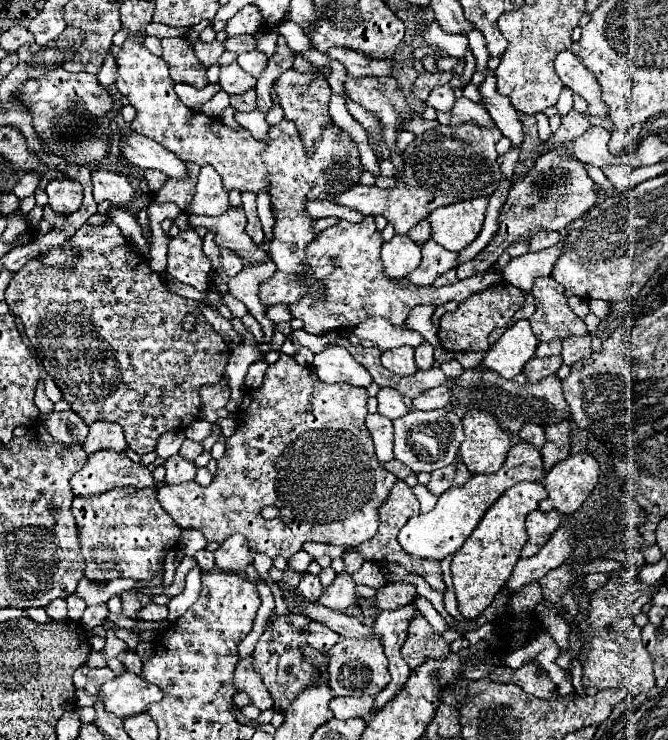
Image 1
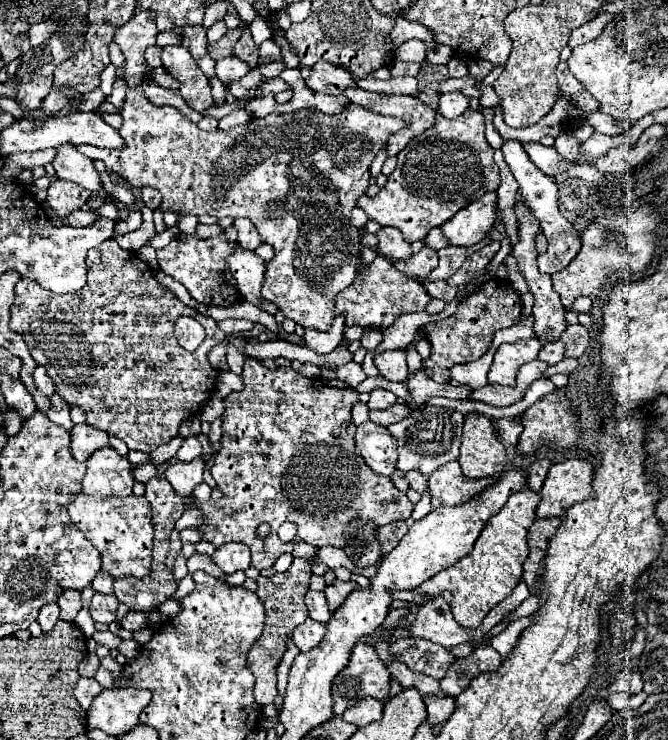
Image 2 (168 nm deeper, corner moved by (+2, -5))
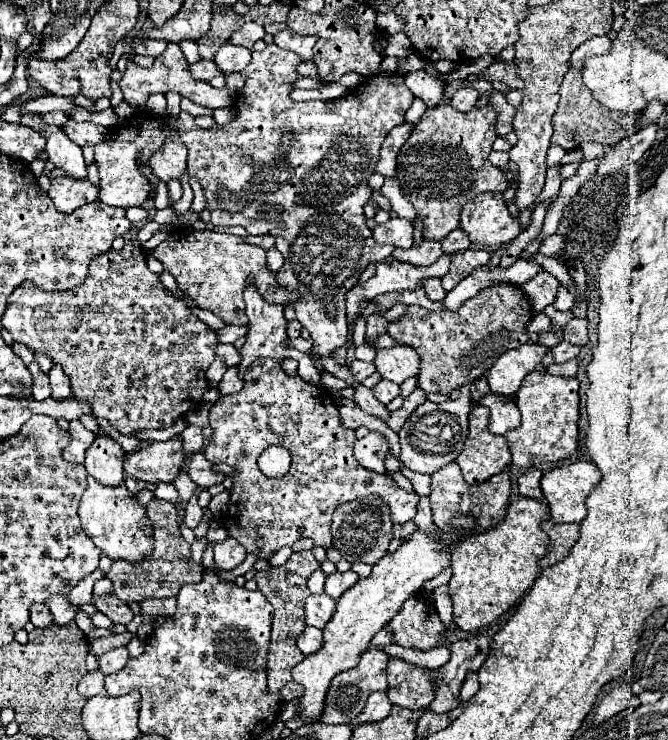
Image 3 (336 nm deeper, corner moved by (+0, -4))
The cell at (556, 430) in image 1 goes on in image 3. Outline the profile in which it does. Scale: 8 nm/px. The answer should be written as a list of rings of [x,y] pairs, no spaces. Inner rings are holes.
[[[529,468],[521,478],[519,478],[519,494],[525,498],[535,498],[539,502],[543,502],[543,494],[539,488],[539,480],[541,480],[541,472],[535,468]]]

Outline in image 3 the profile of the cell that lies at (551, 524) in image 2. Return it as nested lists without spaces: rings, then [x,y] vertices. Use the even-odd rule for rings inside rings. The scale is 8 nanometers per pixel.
[[[551,520],[543,522],[543,530],[549,534],[551,546],[549,554],[541,560],[543,566],[555,566],[563,560],[579,540],[579,524],[555,524]]]

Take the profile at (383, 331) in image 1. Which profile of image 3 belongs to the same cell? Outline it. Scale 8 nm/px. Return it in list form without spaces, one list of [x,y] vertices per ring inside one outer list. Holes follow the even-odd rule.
[[[469,384],[460,388],[459,400],[447,400],[441,404],[423,402],[403,424],[399,430],[399,442],[401,442],[401,462],[421,474],[433,474],[439,468],[455,462],[455,458],[461,454],[465,436],[467,436],[467,418],[471,412],[469,404]]]

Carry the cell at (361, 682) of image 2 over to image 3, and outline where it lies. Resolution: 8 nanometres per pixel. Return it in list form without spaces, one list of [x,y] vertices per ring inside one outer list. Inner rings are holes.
[[[371,648],[361,654],[361,660],[355,668],[337,674],[337,678],[331,680],[331,686],[327,690],[325,710],[319,716],[319,722],[323,722],[323,724],[355,724],[355,718],[363,712],[363,706],[365,706],[369,694],[375,690],[381,690],[381,692],[387,690],[387,670],[385,670],[387,662],[389,662],[389,656],[385,652]]]

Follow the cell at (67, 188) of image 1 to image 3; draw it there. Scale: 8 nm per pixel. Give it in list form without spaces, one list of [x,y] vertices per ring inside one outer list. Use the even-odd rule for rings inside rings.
[[[69,176],[51,178],[49,198],[53,200],[53,204],[59,212],[71,214],[77,208],[97,200],[97,194],[99,194],[99,186],[91,184],[87,178],[85,180],[75,180]]]

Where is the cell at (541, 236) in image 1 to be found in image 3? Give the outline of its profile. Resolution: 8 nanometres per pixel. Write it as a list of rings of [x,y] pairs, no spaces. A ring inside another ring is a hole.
[[[553,234],[553,236],[545,238],[543,244],[541,244],[541,254],[545,254],[545,256],[563,254],[563,242],[567,242],[567,240],[563,236],[559,236],[559,234]]]

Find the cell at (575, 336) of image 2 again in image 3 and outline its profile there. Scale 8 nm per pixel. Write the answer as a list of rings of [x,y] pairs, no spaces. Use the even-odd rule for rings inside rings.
[[[573,318],[563,326],[565,340],[577,346],[587,344],[587,318]]]

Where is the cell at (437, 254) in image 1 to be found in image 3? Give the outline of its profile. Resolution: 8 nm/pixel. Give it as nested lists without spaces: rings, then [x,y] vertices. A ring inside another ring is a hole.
[[[425,238],[411,246],[409,250],[395,250],[395,258],[401,260],[401,262],[409,262],[409,264],[415,264],[415,266],[431,266],[433,262],[439,260],[439,256],[443,254],[441,250],[441,242],[425,242]]]

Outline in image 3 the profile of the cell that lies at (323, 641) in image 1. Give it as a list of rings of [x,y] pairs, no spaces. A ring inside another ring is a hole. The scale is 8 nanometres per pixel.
[[[307,626],[307,628],[303,630],[303,634],[299,636],[299,640],[297,640],[297,646],[299,646],[299,650],[301,650],[305,656],[311,656],[313,652],[317,652],[317,650],[323,646],[323,632],[317,630],[317,628]]]

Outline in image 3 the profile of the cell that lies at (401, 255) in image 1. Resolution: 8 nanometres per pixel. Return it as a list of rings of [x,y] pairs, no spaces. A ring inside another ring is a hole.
[[[391,218],[373,228],[373,240],[379,244],[393,244],[397,248],[413,246],[413,224],[405,218]]]

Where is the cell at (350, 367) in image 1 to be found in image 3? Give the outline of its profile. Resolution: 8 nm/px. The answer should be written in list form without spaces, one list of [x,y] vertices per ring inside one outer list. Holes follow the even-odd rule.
[[[353,360],[353,362],[349,364],[349,370],[353,372],[355,380],[357,380],[357,382],[361,382],[361,380],[365,380],[367,376],[371,376],[371,374],[375,372],[375,364],[373,364],[373,362],[361,362],[361,360]]]

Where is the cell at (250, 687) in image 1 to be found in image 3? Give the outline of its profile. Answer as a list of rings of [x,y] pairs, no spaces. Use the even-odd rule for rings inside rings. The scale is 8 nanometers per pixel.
[[[311,550],[303,552],[293,552],[291,558],[283,566],[273,566],[269,570],[259,570],[255,572],[255,582],[257,588],[265,594],[265,598],[273,604],[275,608],[275,618],[273,618],[273,630],[271,630],[271,646],[267,654],[267,676],[269,676],[269,690],[279,692],[287,682],[291,682],[291,670],[297,666],[305,656],[297,648],[297,636],[305,630],[305,598],[311,594],[307,588],[309,576],[319,570],[319,562],[313,558]]]

